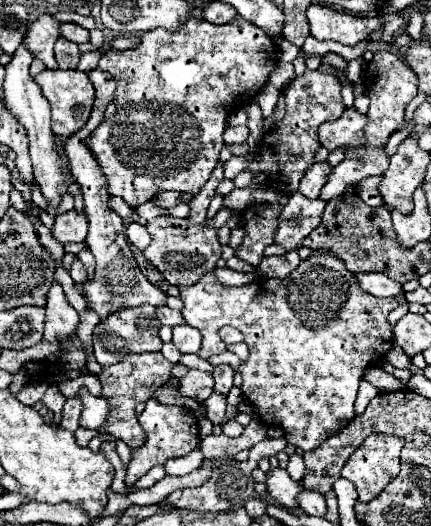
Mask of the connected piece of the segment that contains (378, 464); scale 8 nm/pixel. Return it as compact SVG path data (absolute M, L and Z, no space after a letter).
M370 434L358 450L348 458L346 466L342 468L342 478L350 480L356 484L360 502L370 502L372 496L376 498L384 486L398 476L400 472L400 450L404 448L404 440L398 436L388 436L388 434Z

